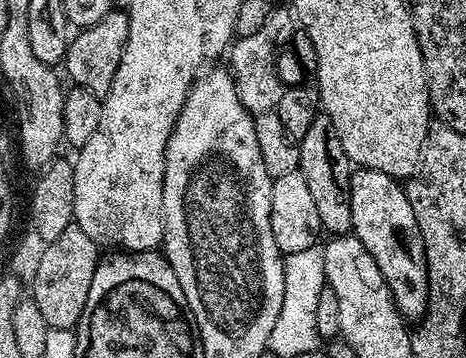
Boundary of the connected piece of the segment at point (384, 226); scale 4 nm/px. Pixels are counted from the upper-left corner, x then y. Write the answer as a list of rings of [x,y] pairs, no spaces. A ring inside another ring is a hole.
[[[375,169],[354,170],[351,174],[351,221],[352,234],[363,241],[367,253],[375,257],[375,265],[379,265],[379,273],[383,273],[387,281],[397,312],[406,320],[420,320],[429,300],[429,270],[415,213],[411,201],[407,201],[404,186]]]

